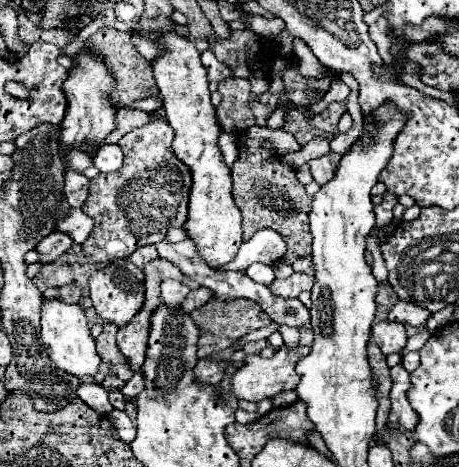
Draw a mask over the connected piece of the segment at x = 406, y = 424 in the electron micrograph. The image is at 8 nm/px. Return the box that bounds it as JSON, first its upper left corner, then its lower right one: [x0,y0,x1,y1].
[387,365,419,433]

